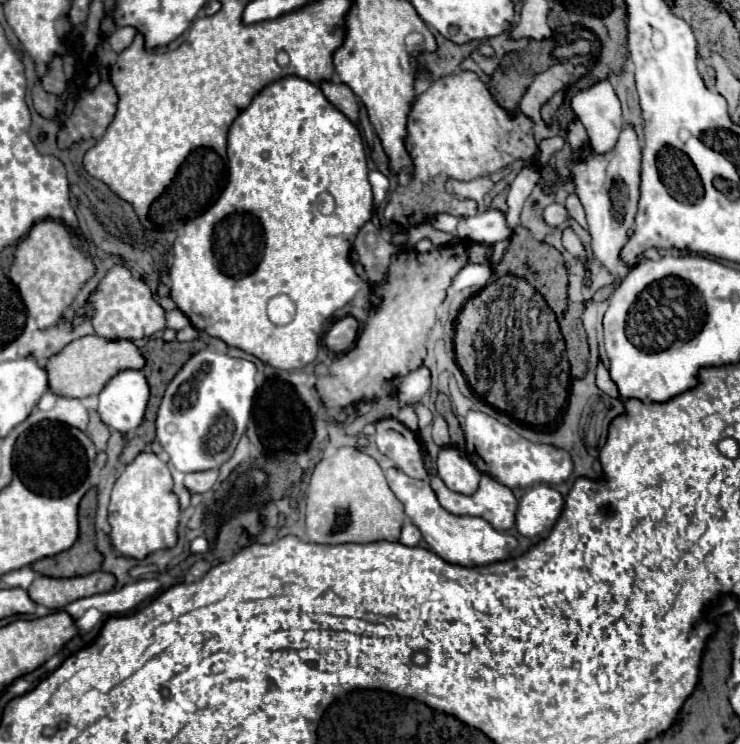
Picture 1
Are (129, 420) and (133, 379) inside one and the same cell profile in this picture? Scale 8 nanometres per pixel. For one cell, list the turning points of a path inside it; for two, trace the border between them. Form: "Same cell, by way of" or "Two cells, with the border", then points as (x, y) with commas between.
Same cell, by way of (132, 419), (125, 403)

